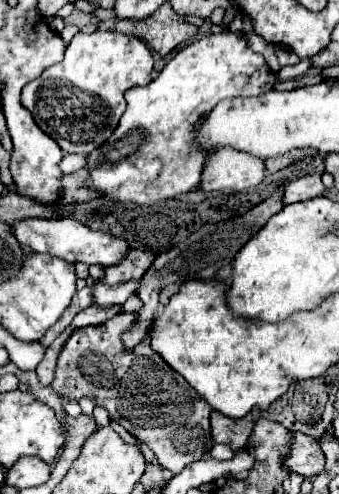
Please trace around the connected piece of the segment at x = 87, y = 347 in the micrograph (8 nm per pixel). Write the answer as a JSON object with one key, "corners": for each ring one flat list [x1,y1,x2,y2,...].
{"corners":[[124,312,124,314,118,314,118,316,114,316,114,318,110,318,110,320,102,322,102,324,84,326,84,328,74,330,72,336,66,340,66,344,60,350,60,356,58,356,58,362,56,362,54,380,52,380,50,386,62,398,68,398,68,400,90,398,94,402,94,406,106,408,108,414,110,414,110,420,118,422,134,438,138,438,142,444,146,444,156,454,160,466,164,466,170,472,178,474,186,464,200,460,212,448,210,422,208,422,212,408,150,346,152,326,148,328,148,334,142,338,142,342,138,346,134,346,132,350,124,348,122,332,136,326,136,322,138,322,136,316,138,316,136,312]]}

